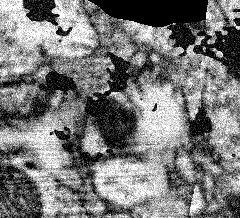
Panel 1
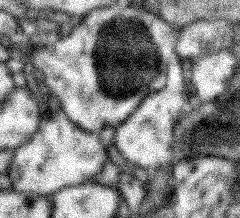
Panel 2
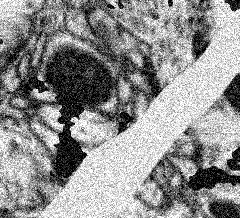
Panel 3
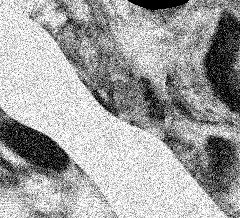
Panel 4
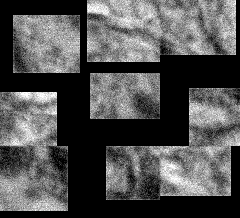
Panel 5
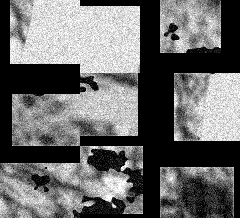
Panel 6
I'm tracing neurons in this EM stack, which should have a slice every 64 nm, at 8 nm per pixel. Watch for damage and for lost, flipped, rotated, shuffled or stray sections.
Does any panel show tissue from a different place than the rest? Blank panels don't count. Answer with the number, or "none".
2

